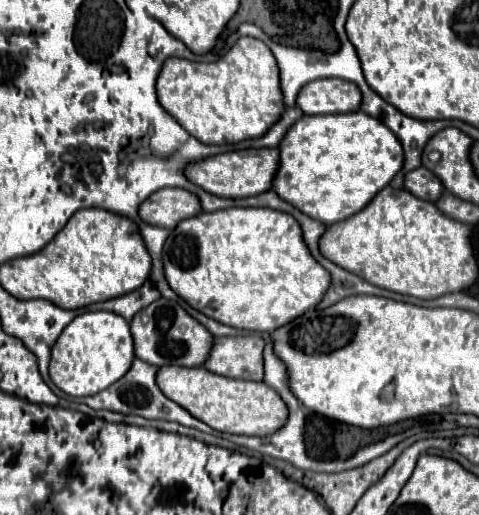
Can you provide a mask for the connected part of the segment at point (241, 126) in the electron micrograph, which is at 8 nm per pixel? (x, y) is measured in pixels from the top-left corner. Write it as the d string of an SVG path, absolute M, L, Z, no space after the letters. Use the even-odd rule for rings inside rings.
M241 37L233 49L215 63L193 63L187 59L167 59L159 79L157 79L157 97L167 111L177 117L177 121L199 141L223 145L223 143L239 143L245 139L263 137L283 115L285 101L281 91L281 77L277 61L271 49L255 39L255 37Z

